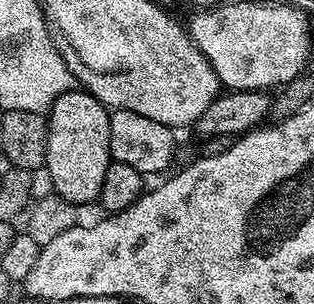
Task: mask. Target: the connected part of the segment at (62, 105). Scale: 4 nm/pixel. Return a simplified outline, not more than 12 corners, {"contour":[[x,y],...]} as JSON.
{"contour":[[85,90],[49,110],[54,195],[94,205],[111,165],[111,112]]}

